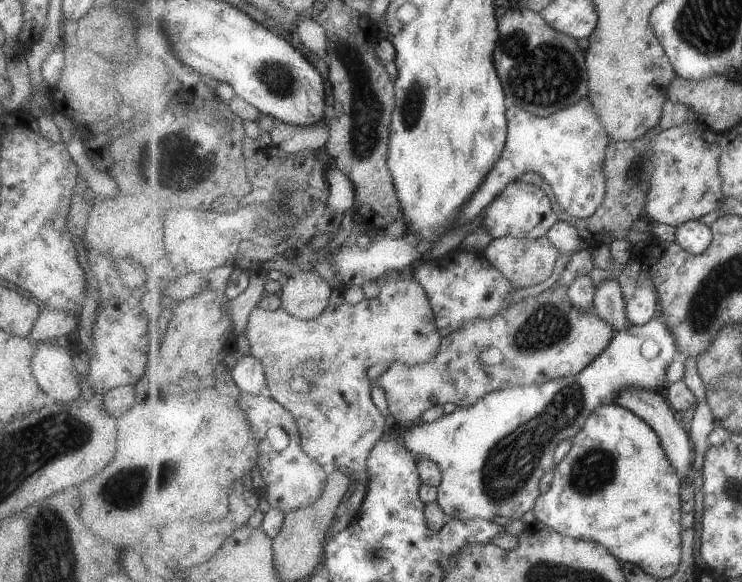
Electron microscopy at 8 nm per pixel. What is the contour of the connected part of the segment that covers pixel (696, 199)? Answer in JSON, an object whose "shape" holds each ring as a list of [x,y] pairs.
{"shape":[[[700,120],[691,124],[664,130],[655,136],[649,144],[649,150],[653,150],[653,174],[651,174],[651,190],[647,194],[647,206],[645,215],[657,222],[665,222],[678,225],[680,222],[697,220],[713,210],[721,208],[725,198],[723,192],[723,178],[721,178],[721,144],[716,131],[709,130]]]}

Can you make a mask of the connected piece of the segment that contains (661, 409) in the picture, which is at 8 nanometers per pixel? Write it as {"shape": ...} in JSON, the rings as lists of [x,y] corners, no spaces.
{"shape":[[[629,388],[625,392],[619,394],[617,398],[617,404],[623,405],[625,408],[632,410],[635,414],[640,415],[645,419],[645,422],[649,423],[649,426],[653,427],[653,430],[660,434],[661,442],[669,454],[669,460],[673,462],[677,474],[682,480],[682,484],[691,482],[693,472],[693,443],[689,432],[679,424],[677,418],[675,418],[675,411],[668,402],[664,392],[655,390],[639,390],[639,388]]]}

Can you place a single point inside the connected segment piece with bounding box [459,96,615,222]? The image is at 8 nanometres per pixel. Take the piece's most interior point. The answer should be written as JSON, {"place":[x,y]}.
{"place":[569,148]}

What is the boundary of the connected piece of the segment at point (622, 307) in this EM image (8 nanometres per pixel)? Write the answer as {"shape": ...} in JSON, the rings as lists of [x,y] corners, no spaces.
{"shape":[[[609,278],[603,284],[596,286],[593,305],[597,316],[609,322],[616,331],[622,331],[633,325],[627,314],[624,290],[618,280]]]}

